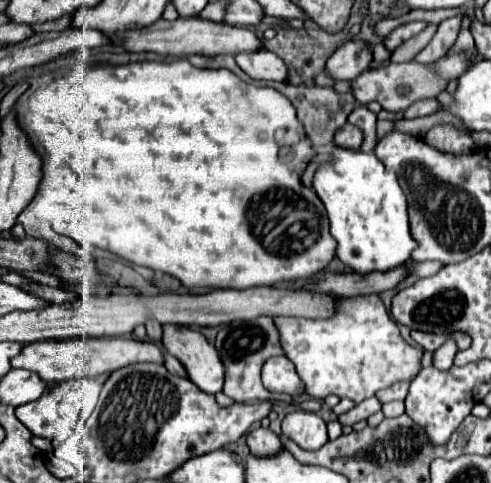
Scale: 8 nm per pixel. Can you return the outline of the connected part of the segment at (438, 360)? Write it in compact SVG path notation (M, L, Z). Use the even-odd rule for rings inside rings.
M448 340L446 344L442 344L436 352L434 352L434 360L432 364L438 368L438 370L448 370L452 366L452 360L454 360L454 354L458 352L456 344L452 340Z

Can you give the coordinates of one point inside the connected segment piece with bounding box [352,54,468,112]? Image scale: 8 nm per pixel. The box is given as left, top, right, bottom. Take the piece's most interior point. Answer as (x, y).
(396, 86)

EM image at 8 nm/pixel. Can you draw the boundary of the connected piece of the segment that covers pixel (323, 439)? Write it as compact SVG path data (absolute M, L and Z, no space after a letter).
M296 410L282 420L282 434L294 440L304 450L318 450L328 442L326 422L306 410Z

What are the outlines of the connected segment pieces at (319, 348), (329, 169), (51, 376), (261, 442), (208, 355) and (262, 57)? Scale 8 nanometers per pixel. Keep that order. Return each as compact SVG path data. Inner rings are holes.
M366 294L366 296L354 296L354 298L338 298L338 300L334 300L334 304L336 304L336 312L334 312L334 316L330 316L330 318L296 318L296 316L274 316L274 318L272 318L274 324L276 324L276 328L278 328L280 344L282 344L282 348L284 348L284 354L294 362L296 372L298 372L298 376L300 376L302 382L304 382L304 392L306 392L308 396L312 396L312 398L326 398L328 394L336 394L336 396L340 396L340 398L350 398L350 400L354 400L354 402L358 404L358 402L374 396L380 388L388 388L388 386L392 386L394 382L400 382L400 380L412 380L412 378L420 372L420 356L422 356L424 350L418 348L418 346L410 346L408 342L402 340L402 336L400 336L400 332L398 332L398 324L390 318L390 314L386 312L384 302L380 300L378 294Z
M334 144L330 150L330 156L332 160L320 164L314 174L314 190L322 200L322 204L326 206L328 220L330 220L330 234L338 242L336 256L358 274L386 272L386 270L398 268L410 258L412 250L416 248L416 242L410 236L408 204L396 174L388 172L386 166L380 160L376 160L374 152L366 154L360 150L348 150Z
M72 338L72 340L44 340L44 342L32 342L22 348L14 360L10 360L12 368L24 368L30 372L38 372L42 380L48 384L56 384L70 378L82 378L82 376L100 376L104 372L114 372L122 366L136 364L136 362L162 362L162 350L148 342L138 342L132 338Z
M266 428L252 430L246 436L246 442L248 442L250 452L258 458L270 458L270 456L276 456L278 452L282 452L280 438L272 430L266 430Z
M164 326L164 348L180 360L188 378L206 394L222 392L224 364L208 340L186 326Z
M268 50L238 54L236 64L250 78L256 78L256 80L278 80L278 82L282 82L286 78L284 62L274 52L268 52Z

